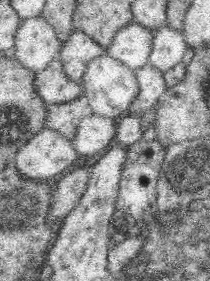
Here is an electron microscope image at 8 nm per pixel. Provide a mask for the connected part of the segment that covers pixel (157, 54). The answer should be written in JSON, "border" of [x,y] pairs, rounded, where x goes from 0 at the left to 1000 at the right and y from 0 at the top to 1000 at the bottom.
{"border":[[[781,85],[724,103],[724,167],[710,196],[710,221],[790,256],[876,210],[890,153],[876,139],[876,114],[833,107]]]}

